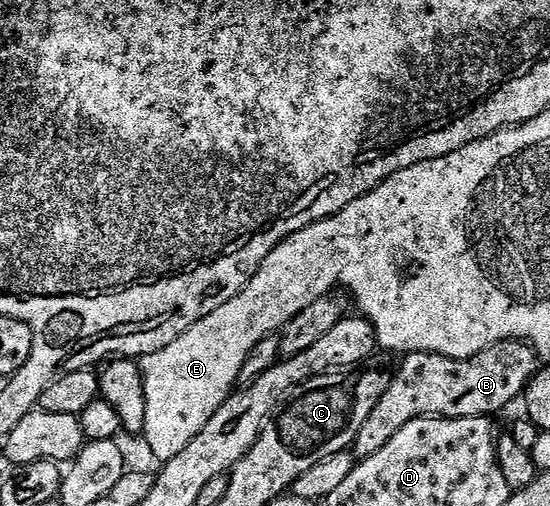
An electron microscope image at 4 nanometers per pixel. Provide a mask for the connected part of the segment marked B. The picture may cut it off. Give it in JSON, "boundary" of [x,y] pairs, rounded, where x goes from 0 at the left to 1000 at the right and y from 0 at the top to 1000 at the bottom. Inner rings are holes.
{"boundary":[[[936,674],[904,678],[853,709],[815,709],[809,702],[778,698],[744,698],[735,709],[729,735],[713,743],[707,767],[682,800],[675,824],[667,824],[667,840],[653,848],[645,877],[651,901],[678,899],[696,887],[696,879],[704,879],[704,872],[711,872],[711,864],[733,848],[733,840],[756,828],[840,828],[865,820],[896,824],[931,789],[945,791],[955,779],[956,765],[940,753],[936,733]]]}

